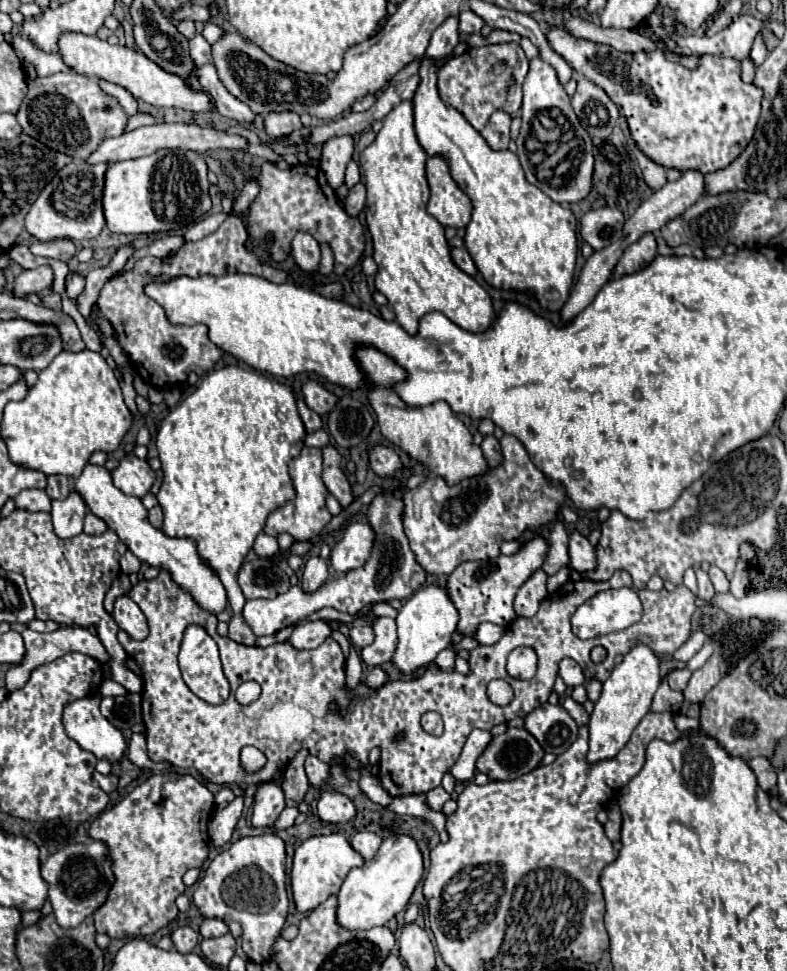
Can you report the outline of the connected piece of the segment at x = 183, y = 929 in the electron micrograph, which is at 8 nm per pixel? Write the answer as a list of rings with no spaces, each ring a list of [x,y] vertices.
[[[180,926],[176,928],[172,934],[170,934],[172,942],[174,942],[174,948],[182,954],[188,954],[194,950],[194,946],[198,944],[198,934],[190,928],[190,926]]]

